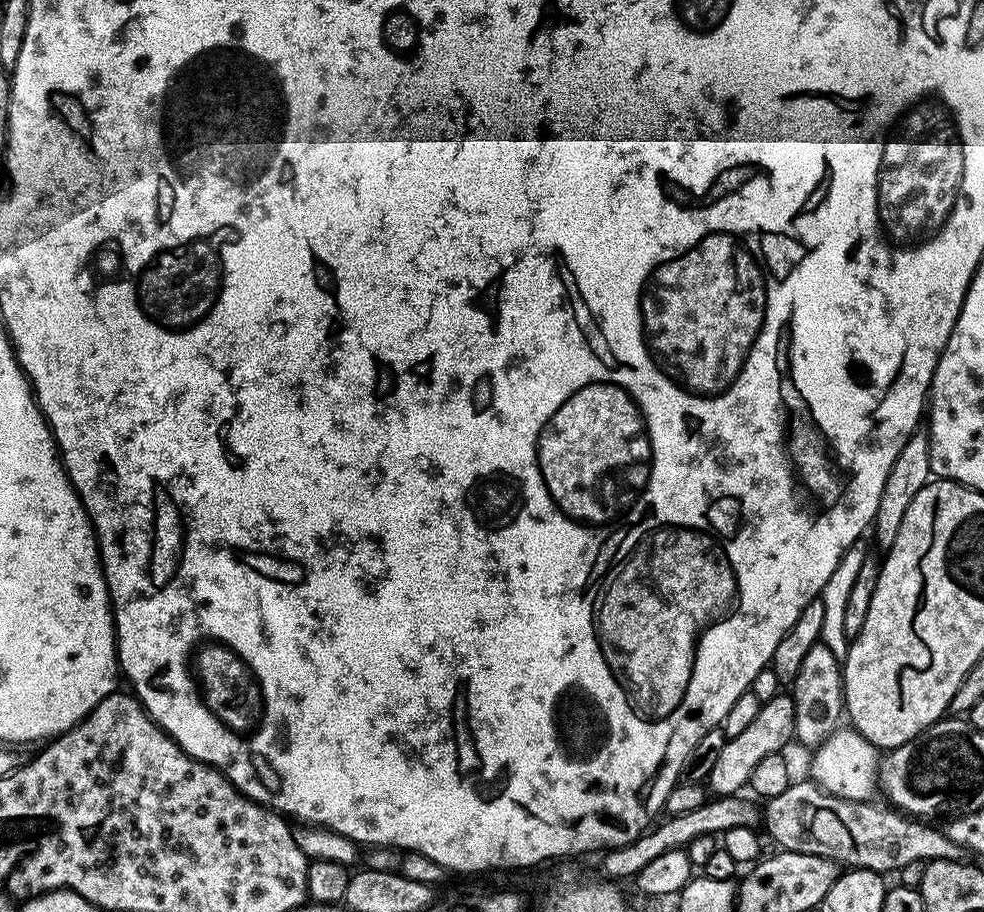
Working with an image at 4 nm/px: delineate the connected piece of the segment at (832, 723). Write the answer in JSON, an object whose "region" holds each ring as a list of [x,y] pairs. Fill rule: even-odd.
{"region":[[[823,642],[810,646],[798,674],[792,679],[790,695],[794,702],[795,743],[805,744],[808,750],[815,750],[841,727],[845,715],[842,662],[834,658],[834,653]]]}

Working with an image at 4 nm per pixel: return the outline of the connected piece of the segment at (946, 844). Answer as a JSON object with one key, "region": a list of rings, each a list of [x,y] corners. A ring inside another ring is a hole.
{"region":[[[794,782],[782,794],[766,801],[762,808],[762,828],[772,835],[772,840],[785,852],[801,852],[802,854],[814,854],[827,860],[835,860],[841,866],[849,869],[865,868],[871,872],[881,874],[895,873],[905,868],[910,862],[929,860],[964,860],[966,849],[958,846],[943,831],[930,828],[929,823],[921,822],[916,818],[909,818],[891,807],[879,808],[876,802],[867,800],[847,800],[831,796],[830,793],[819,788],[814,782],[800,784]]]}

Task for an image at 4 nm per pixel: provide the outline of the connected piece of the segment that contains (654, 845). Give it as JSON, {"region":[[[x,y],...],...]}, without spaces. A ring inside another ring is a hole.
{"region":[[[743,795],[721,796],[709,799],[697,810],[686,814],[671,816],[660,826],[655,825],[651,830],[641,835],[635,842],[626,847],[609,849],[602,857],[600,870],[605,879],[620,882],[622,878],[631,879],[639,873],[647,863],[652,862],[666,850],[685,847],[696,837],[722,834],[727,829],[735,827],[755,827],[760,820],[760,808]]]}

